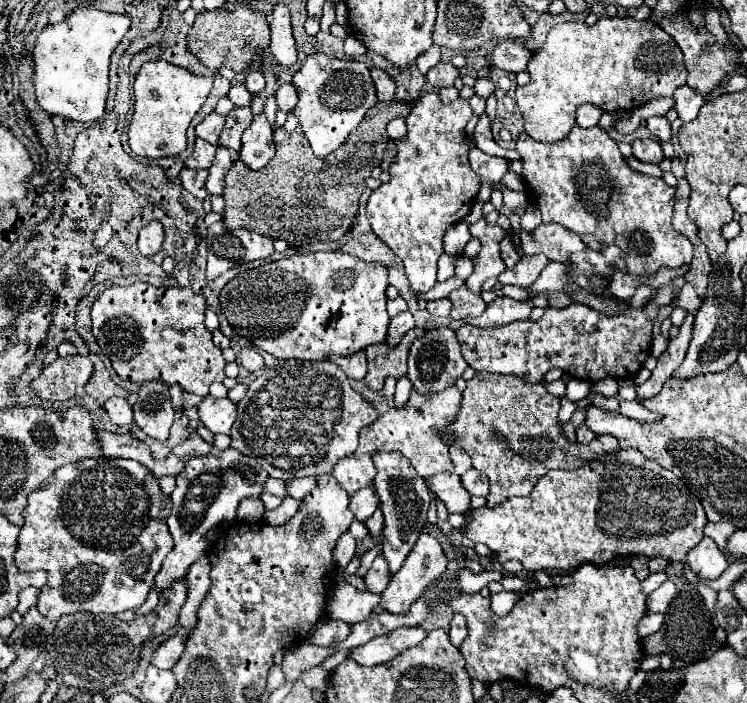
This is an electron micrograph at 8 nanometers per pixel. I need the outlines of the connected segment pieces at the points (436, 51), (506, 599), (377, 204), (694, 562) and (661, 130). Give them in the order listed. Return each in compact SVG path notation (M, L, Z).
M433 45L429 51L425 51L421 57L417 57L417 69L421 73L427 73L433 65L437 65L441 61L441 47L439 45Z
M501 591L501 593L491 595L491 609L499 617L507 615L515 607L515 603L517 603L517 595L511 591Z
M437 93L421 95L407 117L409 137L397 141L399 153L389 169L391 181L377 187L367 201L367 217L373 233L403 259L415 293L425 293L435 285L437 259L443 255L443 237L449 227L471 213L481 189L481 177L471 169L467 161L469 147L463 143L463 129L471 115L473 111L465 99L445 105Z
M705 537L695 549L687 555L687 565L693 569L695 575L705 579L717 579L729 565L723 551L717 547L717 543L709 537Z
M657 115L657 117L647 119L647 127L659 141L671 139L671 125L669 125L669 119L665 115Z

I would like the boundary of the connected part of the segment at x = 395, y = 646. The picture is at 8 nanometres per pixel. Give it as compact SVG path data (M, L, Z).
M401 627L401 629L395 629L393 633L375 637L369 643L353 649L351 659L367 667L379 665L379 663L391 661L393 657L407 651L409 647L415 647L425 637L427 637L427 631L423 627Z

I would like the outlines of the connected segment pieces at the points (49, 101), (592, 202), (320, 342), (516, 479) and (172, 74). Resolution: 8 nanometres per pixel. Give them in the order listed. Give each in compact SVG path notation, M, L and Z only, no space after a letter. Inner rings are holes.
M75 9L65 21L45 27L33 49L35 59L35 95L37 103L49 115L63 115L75 121L97 121L105 113L105 101L109 93L109 57L121 43L123 35L131 29L131 17L123 13L107 13L99 9Z
M575 125L571 133L557 143L541 143L527 133L519 133L517 153L523 163L521 177L529 197L541 209L543 223L559 223L567 227L591 249L613 243L625 251L625 273L613 273L613 281L609 283L609 291L615 297L633 297L637 277L655 273L659 265L679 269L691 263L691 241L679 235L671 225L675 189L663 179L635 173L625 163L617 143L599 125L589 129ZM589 165L603 169L605 177L597 183L591 181ZM635 231L637 235L631 235Z
M341 251L293 255L237 275L223 287L219 301L233 331L255 347L275 355L277 359L317 361L325 355L353 355L371 343L385 341L389 327L387 273L385 265L367 263Z
M481 371L467 381L461 409L451 431L457 437L457 443L471 455L473 467L489 477L489 507L495 507L509 497L529 495L539 477L549 469L579 469L581 465L619 449L619 441L613 435L595 437L587 445L569 443L567 437L561 437L563 433L557 421L560 403L561 399L549 395L541 383L531 385L513 375Z
M163 59L147 61L135 79L135 109L129 125L129 145L139 157L159 159L169 155L179 155L187 149L187 127L195 113L205 103L213 87L211 77L201 77L185 67L167 63Z

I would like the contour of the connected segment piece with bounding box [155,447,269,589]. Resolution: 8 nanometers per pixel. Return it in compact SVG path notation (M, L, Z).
M213 447L211 453L205 457L191 457L185 463L183 471L177 475L177 487L171 493L173 511L167 519L167 525L173 535L175 547L165 557L163 567L155 577L155 585L167 589L175 579L183 579L191 563L201 559L209 549L203 539L205 533L223 521L233 521L237 515L237 507L243 499L259 499L265 491L267 477L267 471L259 469L257 459L245 457L235 449L219 451L217 447Z

